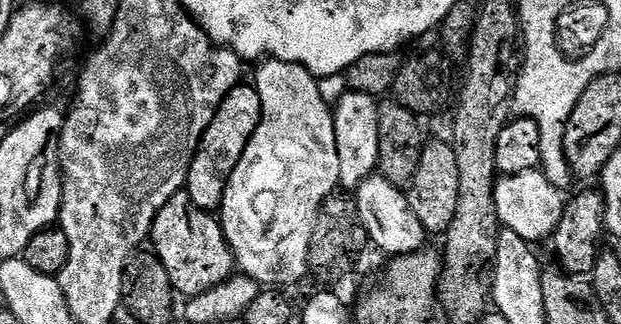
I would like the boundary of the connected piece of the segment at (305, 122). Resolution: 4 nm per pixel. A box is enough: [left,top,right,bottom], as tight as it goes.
[217,59,341,286]

